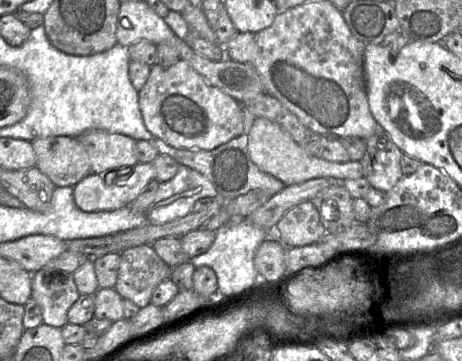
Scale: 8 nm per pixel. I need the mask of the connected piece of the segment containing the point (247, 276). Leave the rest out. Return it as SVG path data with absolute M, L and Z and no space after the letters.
M246 219L238 222L229 222L215 231L215 240L211 247L190 259L193 265L211 267L217 276L218 291L223 296L244 291L253 286L259 279L259 274L254 264L254 255L258 246L270 236L270 233L251 223Z

